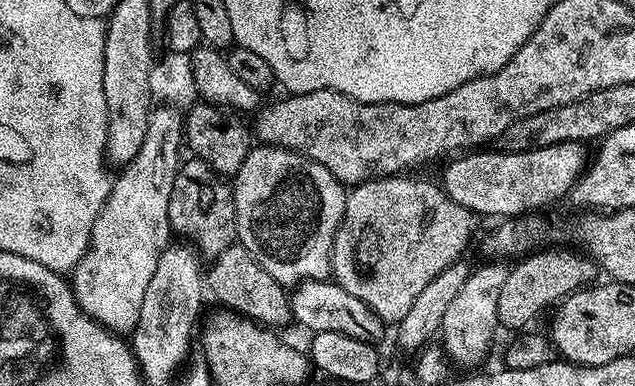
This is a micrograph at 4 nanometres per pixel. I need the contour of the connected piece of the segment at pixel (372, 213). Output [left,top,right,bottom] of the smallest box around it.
[331,175,476,323]

